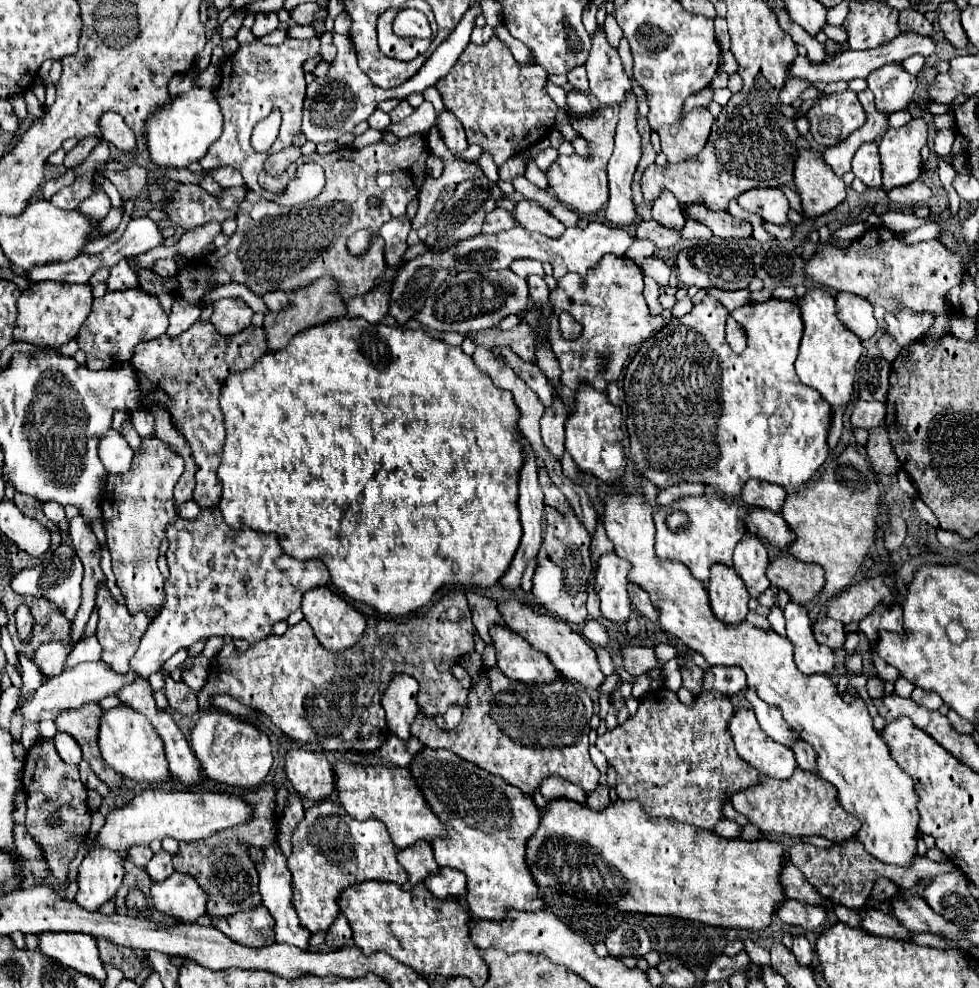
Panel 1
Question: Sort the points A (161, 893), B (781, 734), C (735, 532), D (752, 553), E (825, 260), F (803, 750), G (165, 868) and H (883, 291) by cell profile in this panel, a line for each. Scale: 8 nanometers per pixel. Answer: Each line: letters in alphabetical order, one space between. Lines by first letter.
A
B
C
D
E H
F
G

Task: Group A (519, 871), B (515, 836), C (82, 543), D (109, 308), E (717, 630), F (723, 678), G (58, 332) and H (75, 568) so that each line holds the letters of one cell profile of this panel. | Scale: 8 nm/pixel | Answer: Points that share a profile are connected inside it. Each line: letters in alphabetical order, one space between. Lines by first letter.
A B
C
D
E
F
G
H

